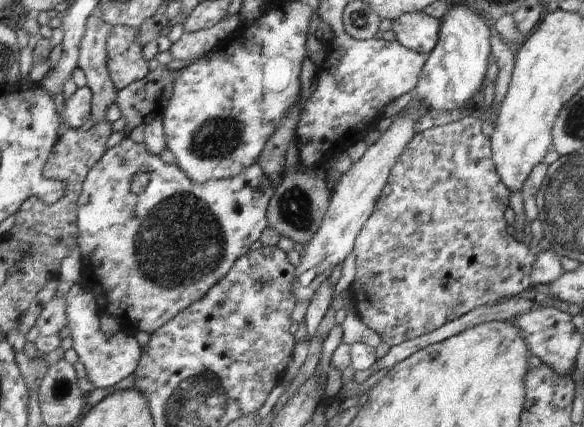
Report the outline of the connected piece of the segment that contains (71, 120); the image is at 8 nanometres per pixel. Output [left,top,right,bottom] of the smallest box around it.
[60,88,94,130]

